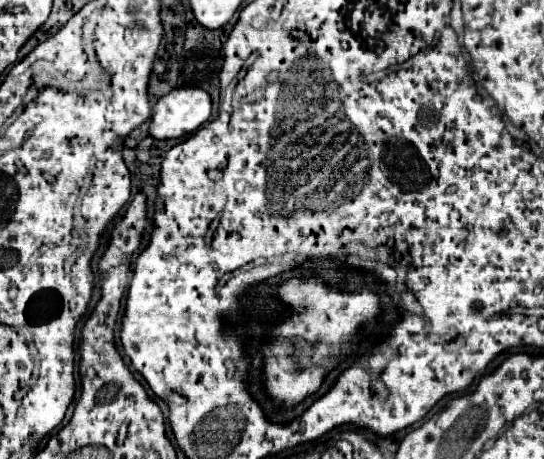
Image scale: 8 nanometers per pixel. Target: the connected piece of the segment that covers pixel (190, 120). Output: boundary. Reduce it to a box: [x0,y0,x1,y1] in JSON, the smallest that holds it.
[150,87,212,139]

